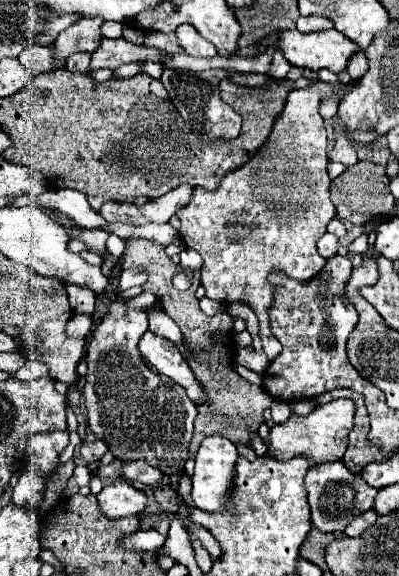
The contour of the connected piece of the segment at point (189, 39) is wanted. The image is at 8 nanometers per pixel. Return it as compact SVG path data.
M182 24L176 30L176 36L178 36L178 42L182 44L186 54L190 54L190 56L206 56L206 58L216 56L216 48L212 46L212 42L208 42L206 38L200 38L200 34L196 34L194 26Z

